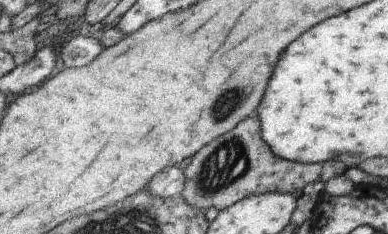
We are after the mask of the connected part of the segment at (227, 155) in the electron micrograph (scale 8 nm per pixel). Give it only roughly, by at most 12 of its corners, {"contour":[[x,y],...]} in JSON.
{"contour":[[255,114],[195,155],[180,197],[220,211],[342,166],[279,158]]}

